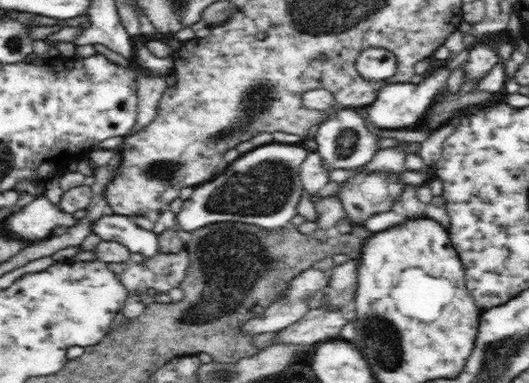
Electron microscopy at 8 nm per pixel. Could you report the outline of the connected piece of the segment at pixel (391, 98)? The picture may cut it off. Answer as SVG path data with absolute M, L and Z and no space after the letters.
M445 61L440 62L438 67L429 71L425 79L418 84L407 82L389 85L385 83L379 89L375 101L362 109L368 114L369 120L378 128L391 130L409 129L423 119L423 115L427 114L427 108L431 107L431 103L443 91L443 87L447 85L447 79L451 77L451 71L449 62Z

